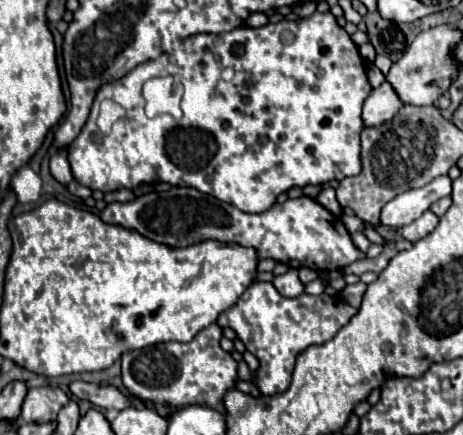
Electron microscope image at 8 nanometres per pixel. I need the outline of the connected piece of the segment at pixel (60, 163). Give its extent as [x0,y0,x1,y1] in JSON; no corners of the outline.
[51,151,73,187]

